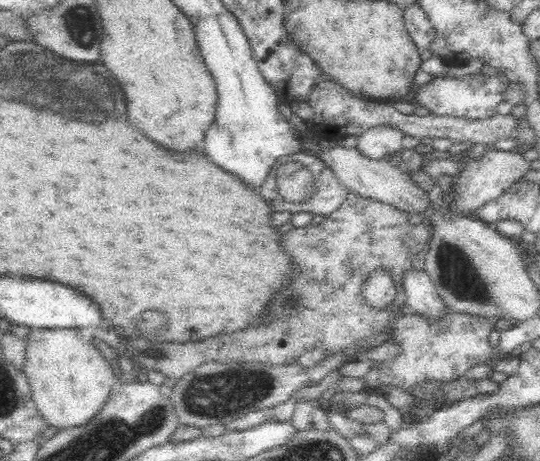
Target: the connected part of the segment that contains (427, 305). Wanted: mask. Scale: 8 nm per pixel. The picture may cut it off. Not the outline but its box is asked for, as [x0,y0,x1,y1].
[403,268,445,318]

